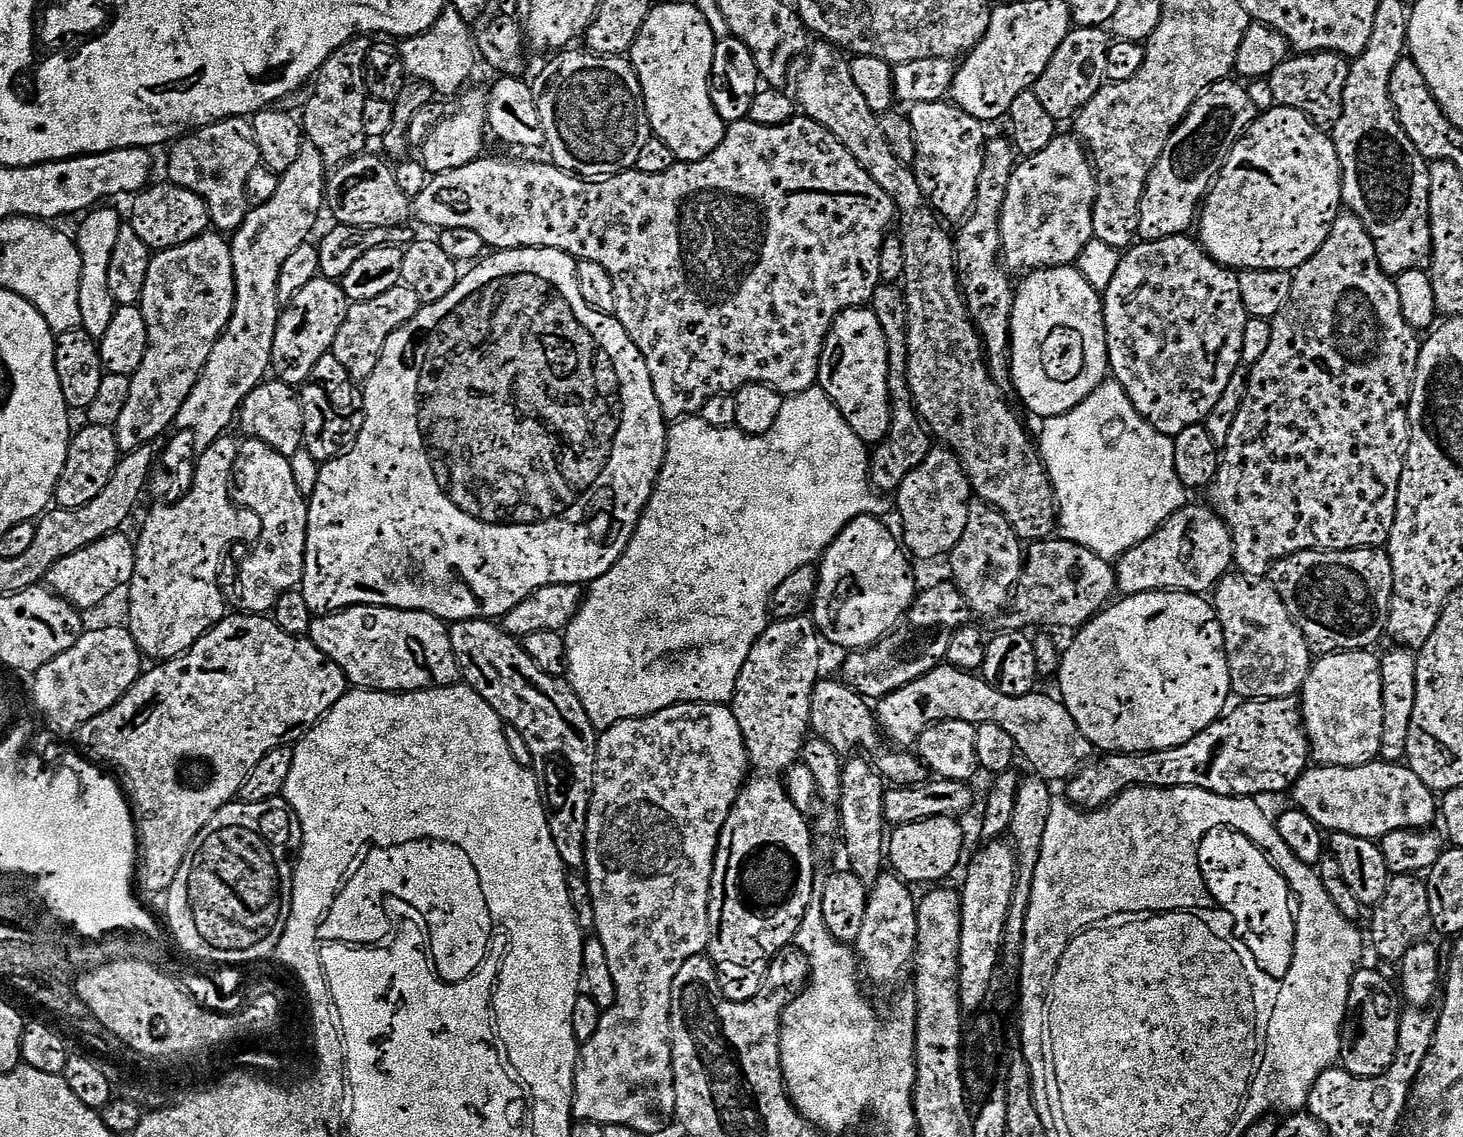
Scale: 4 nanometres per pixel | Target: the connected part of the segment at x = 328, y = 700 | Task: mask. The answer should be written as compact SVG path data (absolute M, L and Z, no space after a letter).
M233 614L214 625L198 643L183 656L167 662L157 663L152 669L145 671L140 679L135 680L126 695L119 700L113 708L108 708L102 714L98 714L92 720L80 725L78 735L82 743L88 747L87 755L103 762L105 765L113 764L116 767L115 775L124 779L122 785L130 804L140 804L144 812L160 812L160 808L176 808L176 820L180 820L180 828L188 828L188 836L197 836L214 818L218 810L233 803L237 799L243 782L254 770L259 760L276 749L295 745L296 741L304 735L305 731L313 724L319 724L328 711L341 700L346 691L346 681L339 668L328 663L317 648L311 643L298 644L297 637L288 636L280 631L275 624L259 615Z

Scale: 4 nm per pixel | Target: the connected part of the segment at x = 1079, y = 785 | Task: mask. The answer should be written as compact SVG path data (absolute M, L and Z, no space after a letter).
M1245 700L1237 705L1226 718L1214 721L1193 740L1177 748L1165 752L1104 754L1093 764L1085 763L1067 781L1067 803L1081 810L1095 810L1111 804L1128 788L1197 788L1210 794L1241 798L1260 798L1263 792L1287 793L1310 764L1310 749L1300 725L1297 701Z

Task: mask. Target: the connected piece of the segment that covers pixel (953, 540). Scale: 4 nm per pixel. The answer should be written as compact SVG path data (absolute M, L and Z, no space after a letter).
M936 446L928 457L923 457L917 467L906 474L894 493L894 499L900 511L900 528L904 531L902 544L909 557L936 560L939 556L944 558L949 555L966 528L970 505L967 495L964 469L960 467L960 461L943 446Z

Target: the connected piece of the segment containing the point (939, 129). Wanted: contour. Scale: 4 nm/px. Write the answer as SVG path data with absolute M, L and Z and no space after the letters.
M947 101L913 104L907 118L915 145L912 169L925 203L941 218L960 222L970 213L982 168L983 123Z

